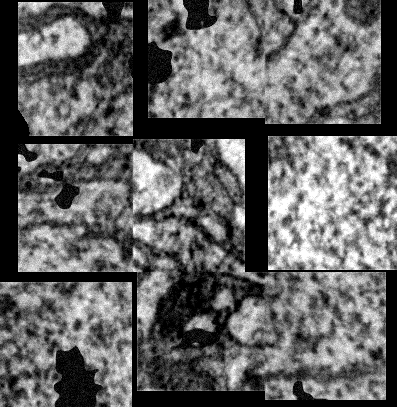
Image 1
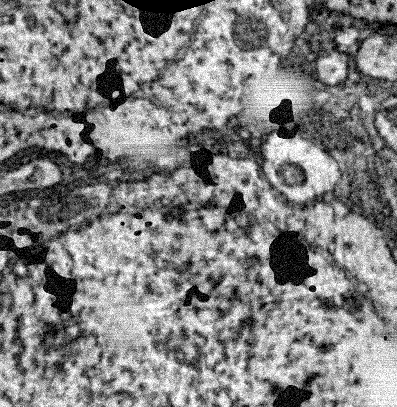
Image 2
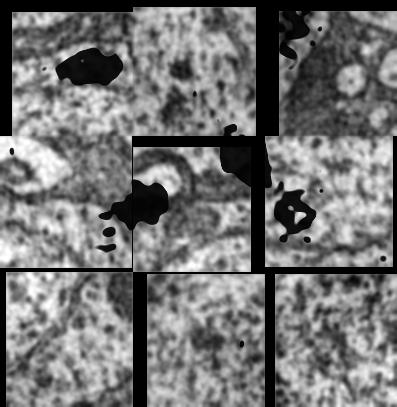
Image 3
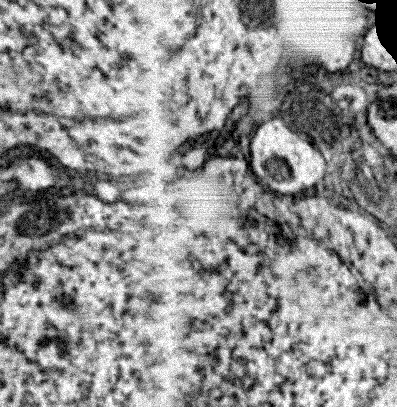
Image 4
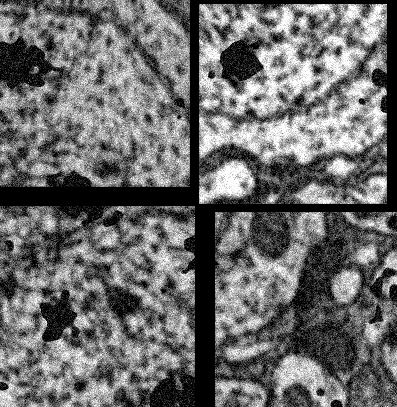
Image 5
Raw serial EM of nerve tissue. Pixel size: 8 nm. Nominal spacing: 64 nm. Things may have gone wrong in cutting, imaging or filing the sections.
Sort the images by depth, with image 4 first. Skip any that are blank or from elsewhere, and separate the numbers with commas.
4, 2, 3, 5, 1

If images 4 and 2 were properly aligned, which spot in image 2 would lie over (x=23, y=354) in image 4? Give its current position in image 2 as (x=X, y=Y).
(x=31, y=347)

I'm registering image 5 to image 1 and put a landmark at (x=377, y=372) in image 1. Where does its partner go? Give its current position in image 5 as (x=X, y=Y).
(x=298, y=114)

